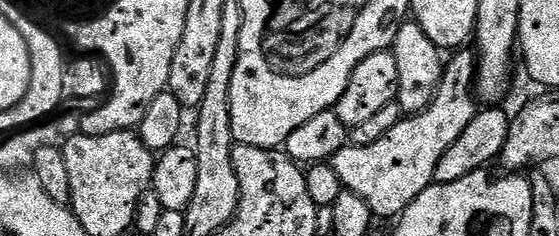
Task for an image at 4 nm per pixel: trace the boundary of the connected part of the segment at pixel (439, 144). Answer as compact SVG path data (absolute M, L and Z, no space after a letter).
M457 51L448 58L445 70L441 76L441 85L437 89L437 95L433 101L421 113L406 116L383 139L371 143L367 147L346 144L345 148L333 156L331 162L335 175L339 175L342 190L359 195L367 207L371 207L374 218L390 217L396 219L402 211L412 203L429 185L434 184L433 176L435 167L439 167L439 159L443 159L443 151L467 131L467 123L479 111L478 102L475 100L475 57L472 52Z

